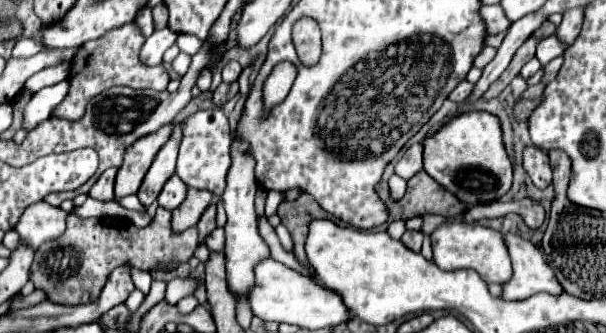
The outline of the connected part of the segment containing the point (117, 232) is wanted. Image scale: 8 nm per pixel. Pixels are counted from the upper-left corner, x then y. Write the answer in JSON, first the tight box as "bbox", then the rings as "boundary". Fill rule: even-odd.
{"bbox":[30,203,216,305],"boundary":[[[214,203],[206,207],[196,227],[188,227],[186,231],[176,233],[172,229],[172,213],[162,207],[158,207],[156,217],[144,229],[134,227],[130,219],[126,217],[82,219],[70,213],[66,233],[56,241],[44,243],[34,255],[30,281],[36,285],[36,289],[46,291],[48,299],[54,303],[86,305],[100,297],[108,275],[124,263],[132,263],[138,269],[152,269],[160,263],[166,263],[166,265],[186,263],[198,245],[198,231],[200,231],[200,243],[202,243],[204,237],[216,229],[216,205]]]}

